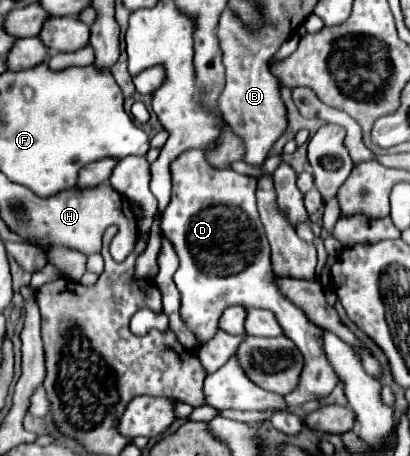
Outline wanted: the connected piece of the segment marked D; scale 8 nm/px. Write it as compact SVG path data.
M187 150L181 154L171 164L171 174L173 192L171 202L163 212L161 228L179 256L175 282L181 290L181 316L185 324L201 342L207 342L217 332L217 322L225 308L245 304L271 310L277 316L285 336L295 342L305 358L301 382L297 390L285 398L287 412L305 416L305 406L329 396L339 380L323 354L321 330L305 318L301 308L293 306L293 302L281 294L275 282L277 276L271 268L269 242L255 206L257 180L229 168L213 168L203 150Z

